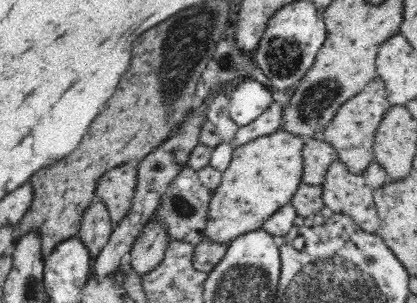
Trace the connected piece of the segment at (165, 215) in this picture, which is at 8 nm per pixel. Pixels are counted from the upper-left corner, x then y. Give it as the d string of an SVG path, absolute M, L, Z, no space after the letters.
M188 165L167 185L153 216L165 226L165 230L171 234L171 239L198 244L207 231L207 209L211 197L212 191L199 179L197 170Z

